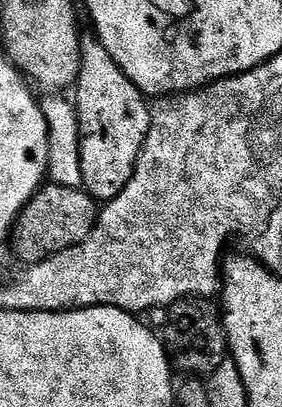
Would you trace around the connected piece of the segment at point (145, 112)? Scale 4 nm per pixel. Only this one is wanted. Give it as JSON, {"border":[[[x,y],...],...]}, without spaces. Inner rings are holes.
{"border":[[[85,36],[81,40],[81,73],[75,83],[77,98],[75,109],[81,129],[81,167],[83,168],[83,186],[97,200],[112,200],[123,192],[137,167],[137,157],[149,135],[153,116],[146,95],[136,86],[115,63],[111,52],[103,48],[96,37]]]}

